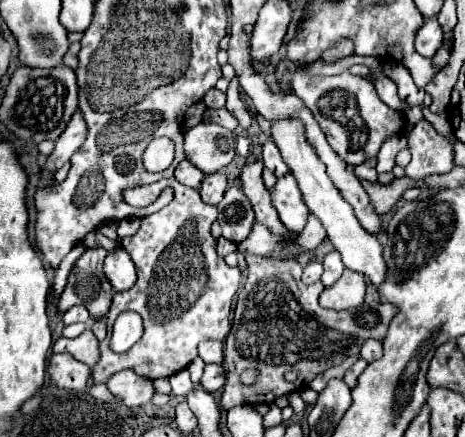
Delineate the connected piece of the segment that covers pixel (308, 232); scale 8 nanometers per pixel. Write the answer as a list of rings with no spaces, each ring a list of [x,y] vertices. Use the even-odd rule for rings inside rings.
[[[312,213],[309,214],[307,225],[299,234],[291,234],[290,240],[295,245],[306,249],[314,250],[326,237],[326,231],[319,219]]]

